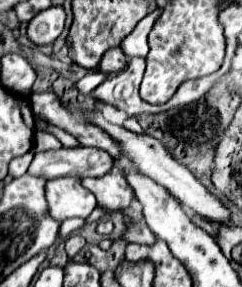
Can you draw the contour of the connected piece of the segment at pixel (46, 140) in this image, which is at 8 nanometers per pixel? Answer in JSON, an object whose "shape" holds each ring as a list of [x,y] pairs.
{"shape":[[[39,131],[35,132],[34,135],[34,146],[32,151],[35,153],[37,151],[45,151],[50,149],[60,149],[63,148],[63,144],[49,132]]]}

